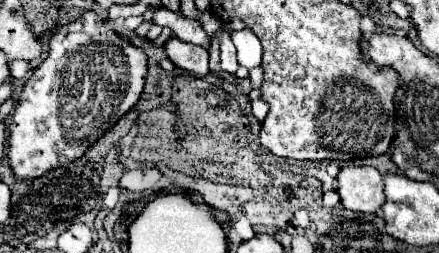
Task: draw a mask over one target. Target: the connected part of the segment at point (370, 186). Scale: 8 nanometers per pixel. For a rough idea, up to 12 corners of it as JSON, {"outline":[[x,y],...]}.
{"outline":[[344,167],[342,205],[376,213],[384,179],[374,167]]}

